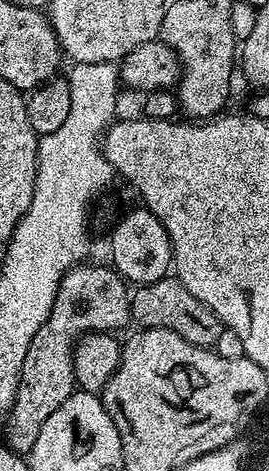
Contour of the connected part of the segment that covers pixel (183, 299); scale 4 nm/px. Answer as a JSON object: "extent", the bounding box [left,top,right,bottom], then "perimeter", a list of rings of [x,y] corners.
{"extent":[130,275,224,347],"perimeter":[[[167,275],[159,279],[156,283],[137,286],[130,293],[130,315],[135,326],[143,329],[167,329],[180,339],[188,339],[188,343],[201,345],[203,347],[217,346],[220,335],[224,328],[222,321],[188,287],[184,287],[177,276]]]}

